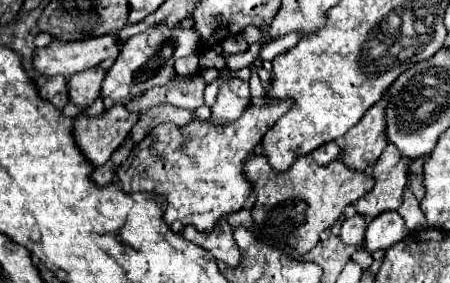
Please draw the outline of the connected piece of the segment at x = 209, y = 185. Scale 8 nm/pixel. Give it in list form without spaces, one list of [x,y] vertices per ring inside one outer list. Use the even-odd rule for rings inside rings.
[[[264,100],[264,104],[252,104],[236,122],[228,126],[214,126],[212,122],[190,122],[188,126],[182,126],[182,128],[168,126],[168,124],[158,126],[142,142],[134,146],[130,156],[118,168],[116,176],[122,184],[122,190],[126,194],[130,192],[164,194],[166,196],[164,222],[168,226],[178,220],[184,226],[192,224],[198,230],[212,230],[222,216],[242,210],[244,204],[248,202],[248,196],[252,194],[252,186],[242,172],[244,160],[248,158],[250,150],[258,146],[262,136],[276,124],[276,120],[286,114],[290,106],[292,106],[292,100]]]

